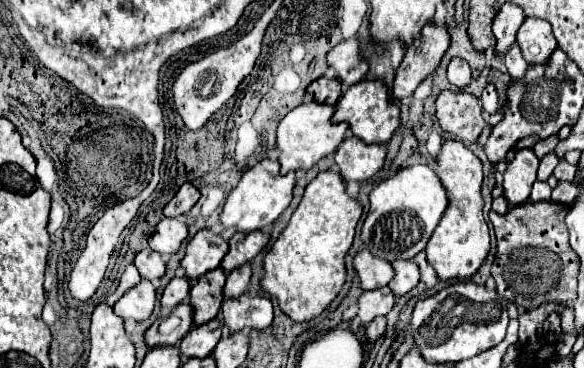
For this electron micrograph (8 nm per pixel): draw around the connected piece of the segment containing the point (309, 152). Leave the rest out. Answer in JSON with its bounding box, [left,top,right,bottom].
[276,103,346,175]

